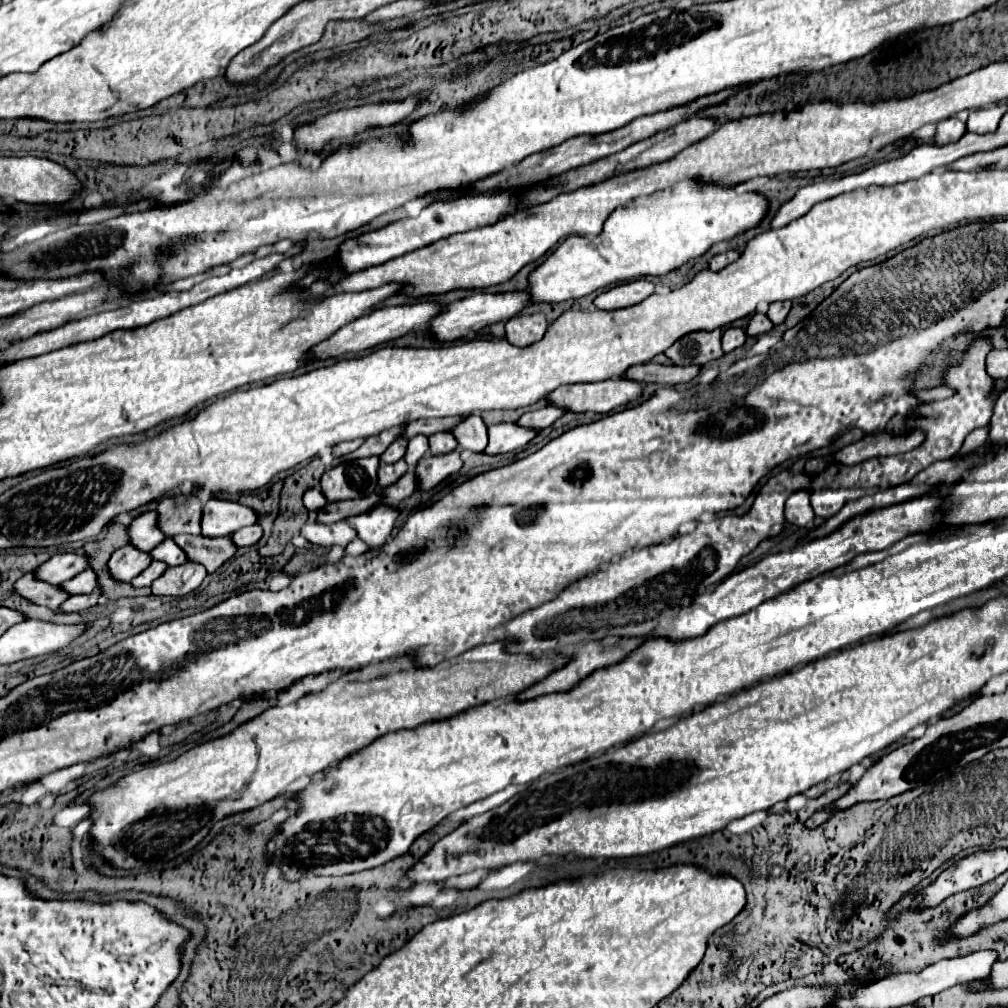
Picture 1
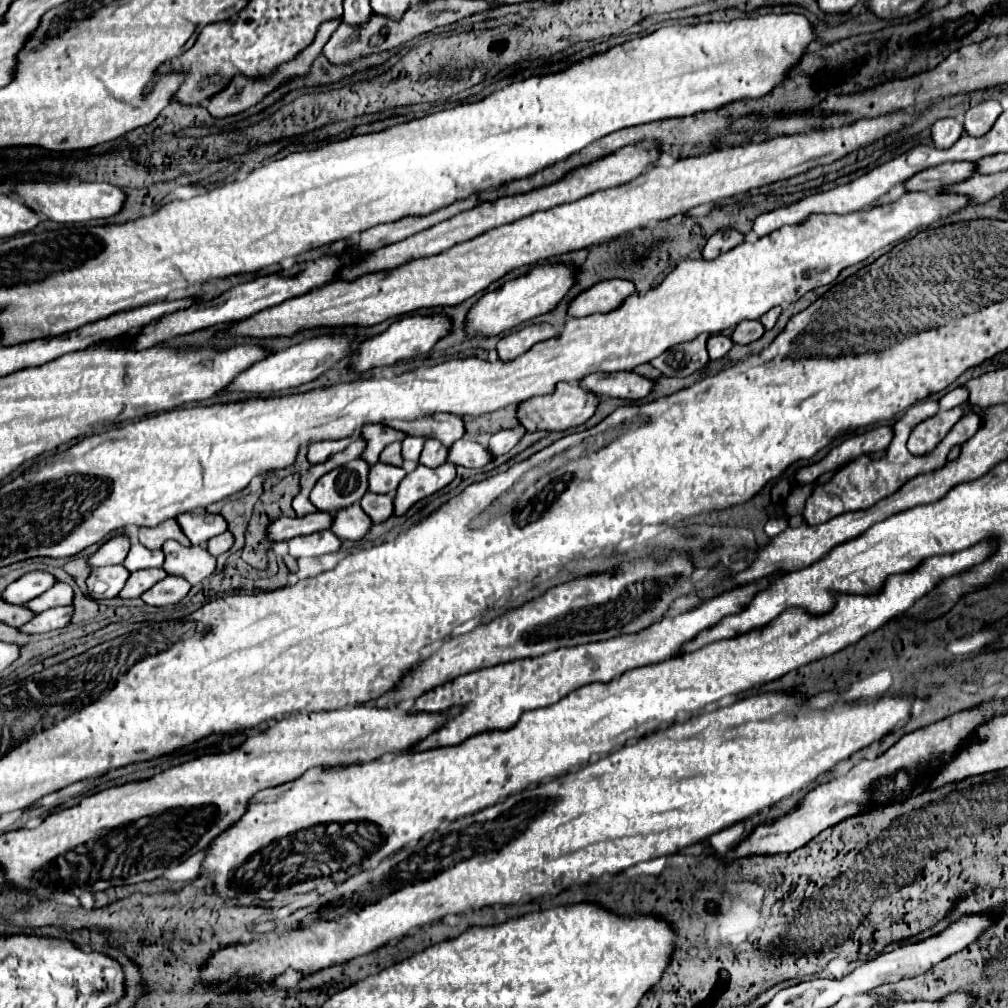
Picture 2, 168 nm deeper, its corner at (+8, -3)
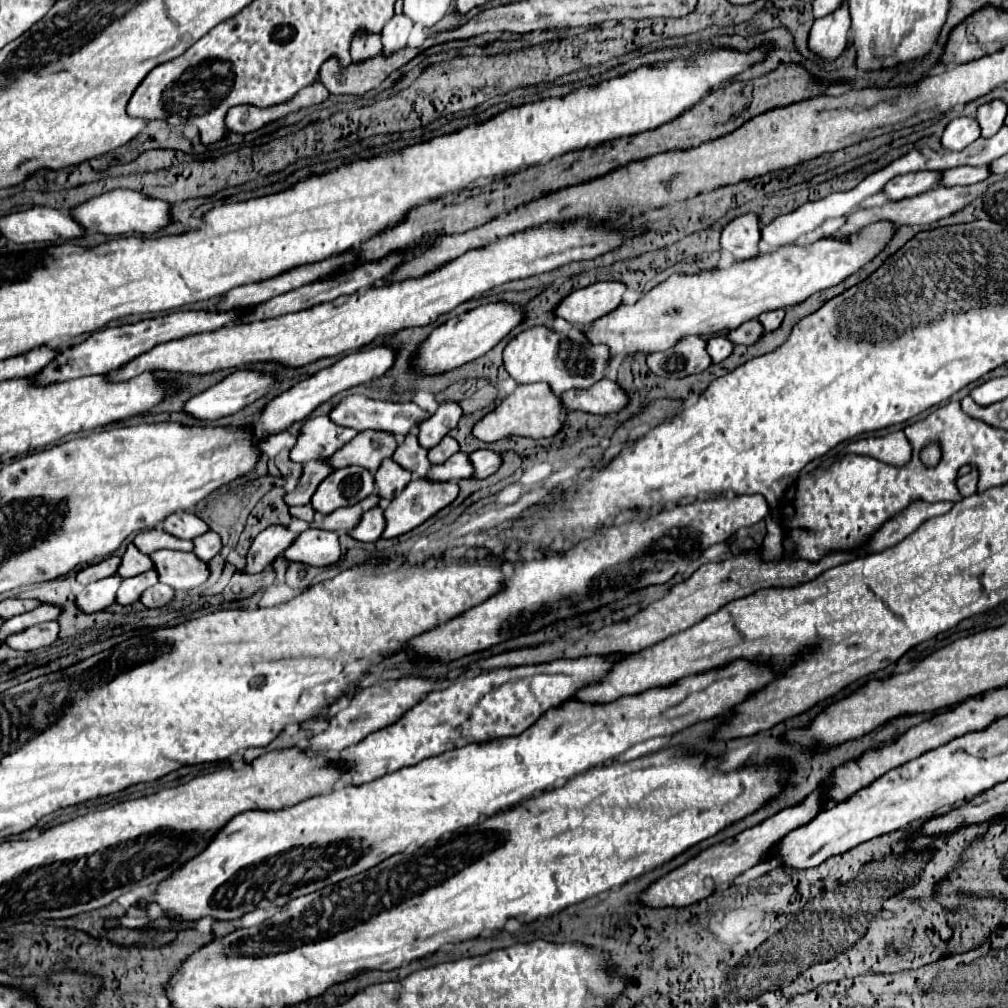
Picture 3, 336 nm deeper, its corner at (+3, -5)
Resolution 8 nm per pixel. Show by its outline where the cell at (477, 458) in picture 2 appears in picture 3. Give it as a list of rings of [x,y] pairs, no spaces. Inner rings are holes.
[[[457,452],[447,462],[431,466],[427,480],[431,480],[431,482],[453,482],[455,480],[457,482],[461,478],[469,478],[471,474],[473,474],[473,468],[469,464],[467,454]]]

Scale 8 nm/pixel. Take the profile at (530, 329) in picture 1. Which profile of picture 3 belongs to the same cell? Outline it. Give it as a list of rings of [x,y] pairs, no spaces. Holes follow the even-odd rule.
[[[535,326],[515,336],[503,352],[505,370],[519,384],[545,382],[559,396],[571,388],[583,390],[605,378],[609,366],[609,348],[605,344],[591,344],[583,330],[571,328],[569,332],[555,332],[545,326]]]

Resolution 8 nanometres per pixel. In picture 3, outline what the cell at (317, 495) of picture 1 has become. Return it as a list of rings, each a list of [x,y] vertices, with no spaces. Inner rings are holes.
[[[307,504],[307,506],[293,506],[293,508],[289,508],[289,510],[291,510],[291,514],[293,514],[295,518],[301,518],[301,520],[305,520],[305,522],[313,522],[315,510],[313,510],[311,504]]]

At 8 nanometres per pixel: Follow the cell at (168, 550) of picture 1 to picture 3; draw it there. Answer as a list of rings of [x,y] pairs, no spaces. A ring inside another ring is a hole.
[[[129,544],[125,554],[121,556],[121,564],[119,564],[119,576],[121,578],[131,578],[131,576],[139,576],[141,572],[153,568],[153,564],[149,562],[149,556],[141,554],[135,544]]]

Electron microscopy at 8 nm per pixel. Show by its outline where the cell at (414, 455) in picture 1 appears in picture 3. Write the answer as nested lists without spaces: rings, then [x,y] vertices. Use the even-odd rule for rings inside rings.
[[[441,402],[437,412],[423,420],[419,426],[419,444],[425,448],[433,448],[435,444],[441,442],[443,436],[447,436],[449,430],[453,430],[463,416],[463,410],[459,402]]]

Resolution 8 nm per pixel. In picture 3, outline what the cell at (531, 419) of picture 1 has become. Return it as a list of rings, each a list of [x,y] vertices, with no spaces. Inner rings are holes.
[[[477,450],[469,454],[469,460],[473,464],[473,476],[471,478],[487,478],[501,466],[501,454],[489,452],[489,450]]]

